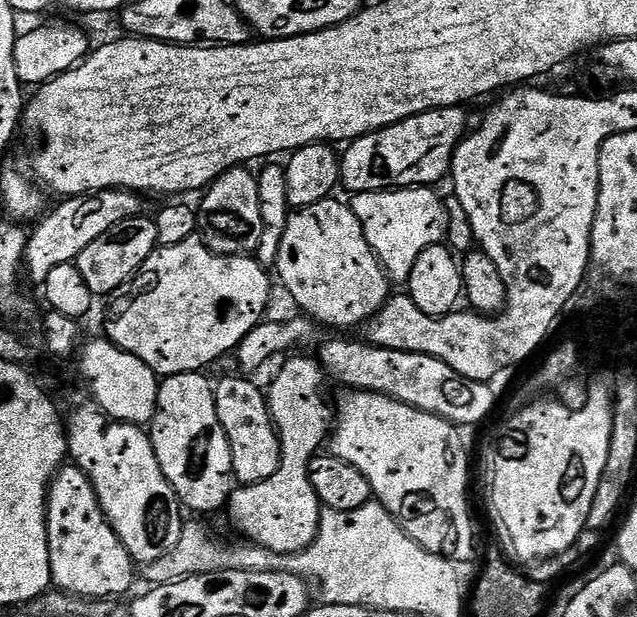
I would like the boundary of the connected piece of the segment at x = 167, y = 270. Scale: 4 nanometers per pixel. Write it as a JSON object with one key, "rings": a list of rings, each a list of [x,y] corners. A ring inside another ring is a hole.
{"rings":[[[201,238],[180,241],[180,245],[158,247],[144,261],[137,275],[115,291],[109,300],[105,338],[121,351],[140,357],[159,377],[180,373],[205,372],[209,363],[233,352],[248,337],[253,327],[263,322],[270,303],[270,279],[267,268],[248,255],[217,255],[206,248]]]}

